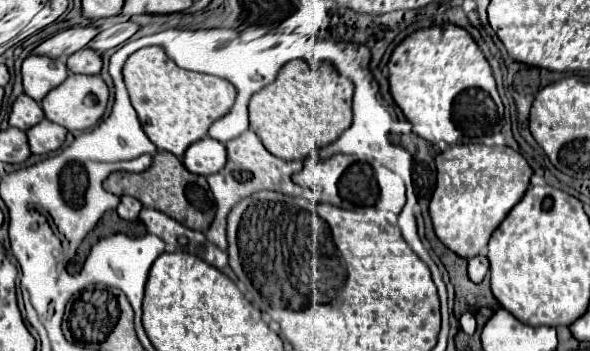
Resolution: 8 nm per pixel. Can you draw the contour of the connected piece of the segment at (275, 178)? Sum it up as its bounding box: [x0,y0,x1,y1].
[206,131,304,251]

